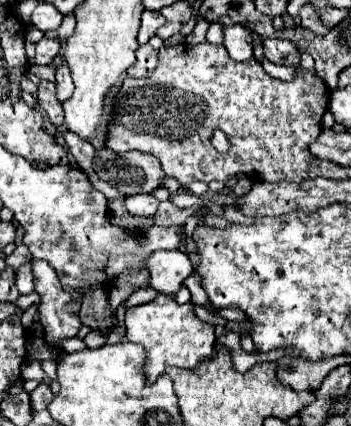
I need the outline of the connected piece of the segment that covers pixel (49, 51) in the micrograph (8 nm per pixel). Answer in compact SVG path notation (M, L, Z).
M41 38L37 44L35 44L35 60L33 64L51 64L53 58L59 54L59 40L55 38Z

